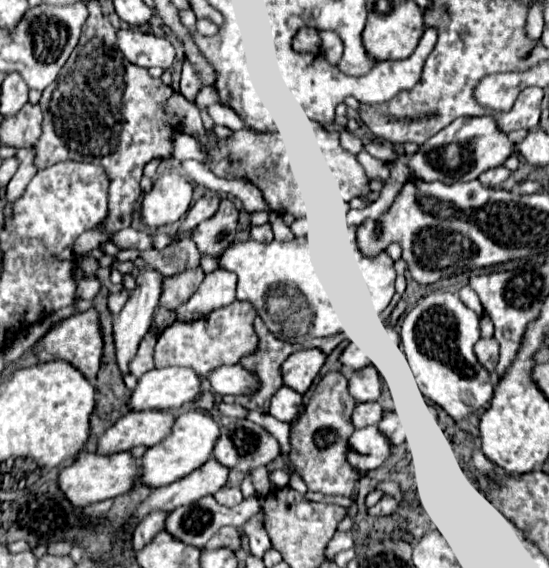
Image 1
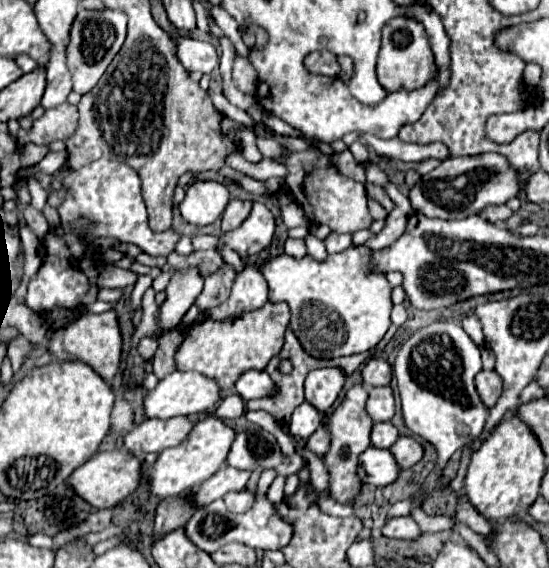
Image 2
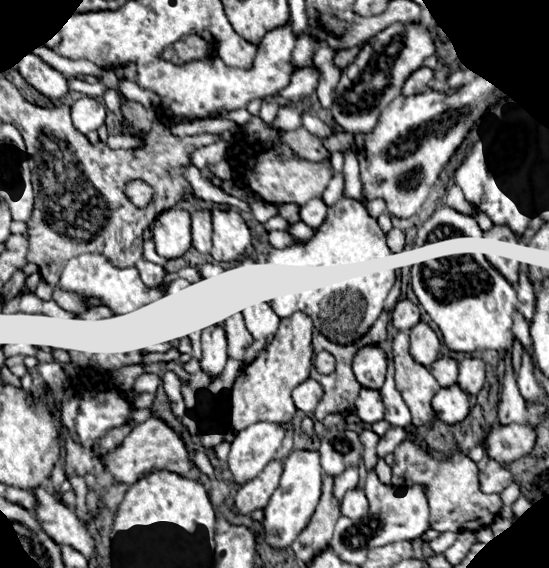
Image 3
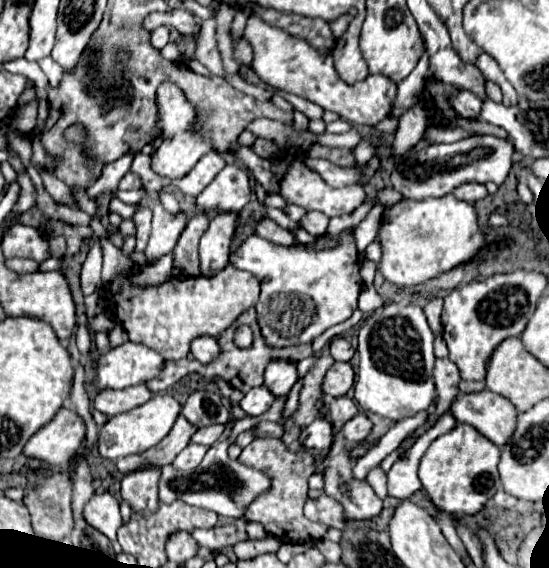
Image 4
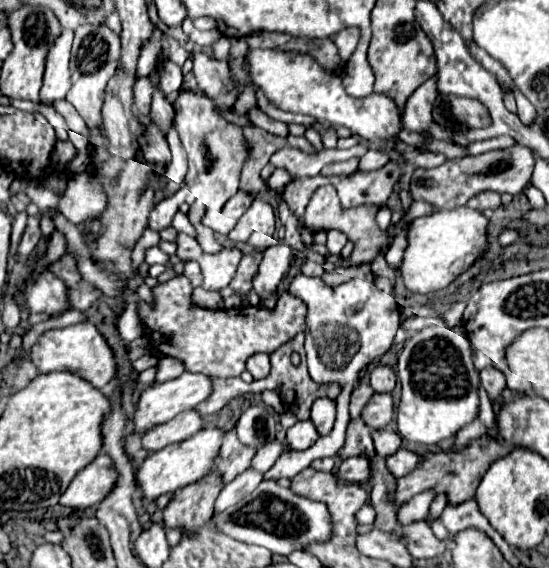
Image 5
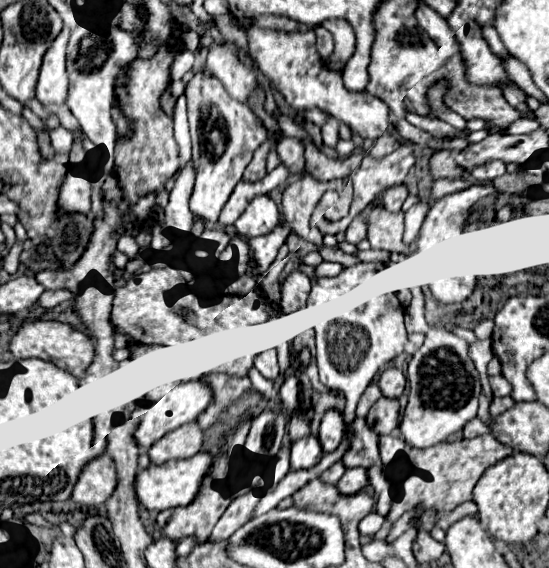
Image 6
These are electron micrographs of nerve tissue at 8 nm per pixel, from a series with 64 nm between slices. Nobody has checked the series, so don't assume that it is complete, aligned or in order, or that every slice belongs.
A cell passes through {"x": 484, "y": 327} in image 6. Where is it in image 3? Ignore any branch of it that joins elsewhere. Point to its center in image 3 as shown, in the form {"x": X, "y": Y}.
{"x": 455, "y": 198}

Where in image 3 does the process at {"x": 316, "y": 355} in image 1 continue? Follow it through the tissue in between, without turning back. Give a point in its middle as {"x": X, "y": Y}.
{"x": 370, "y": 364}

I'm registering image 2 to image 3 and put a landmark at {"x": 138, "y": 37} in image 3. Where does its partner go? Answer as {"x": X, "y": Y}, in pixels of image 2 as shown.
{"x": 287, "y": 24}

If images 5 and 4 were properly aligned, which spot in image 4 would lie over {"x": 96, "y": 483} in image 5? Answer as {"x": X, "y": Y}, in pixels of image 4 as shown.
{"x": 57, "y": 438}

